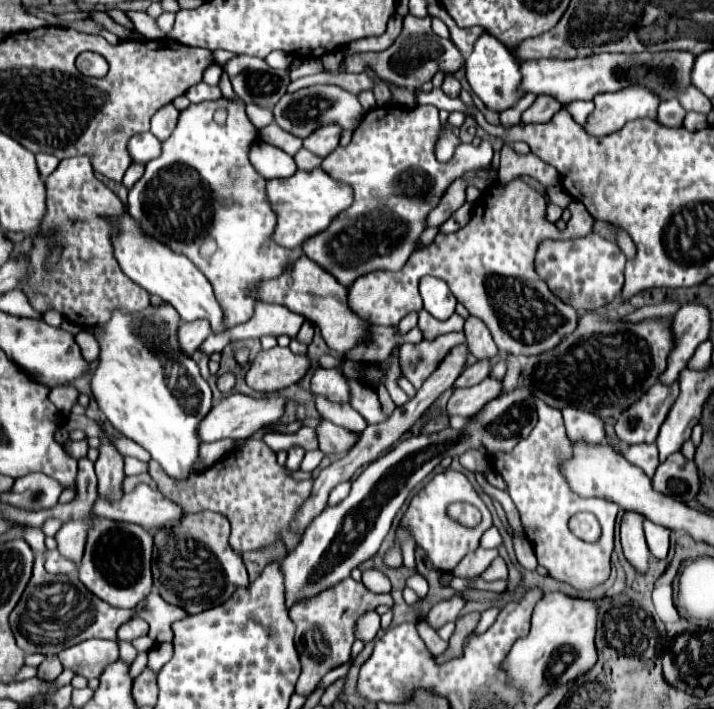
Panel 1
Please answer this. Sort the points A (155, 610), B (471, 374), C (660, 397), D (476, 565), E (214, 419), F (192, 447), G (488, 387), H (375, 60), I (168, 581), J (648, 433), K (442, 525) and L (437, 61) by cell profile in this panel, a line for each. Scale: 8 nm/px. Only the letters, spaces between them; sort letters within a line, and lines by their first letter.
A
B
C J
D
E
F
G
H L
I
K

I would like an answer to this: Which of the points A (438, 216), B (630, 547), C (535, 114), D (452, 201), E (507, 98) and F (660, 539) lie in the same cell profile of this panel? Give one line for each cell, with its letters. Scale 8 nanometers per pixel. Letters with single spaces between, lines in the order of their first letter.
A D
B
C
E
F

